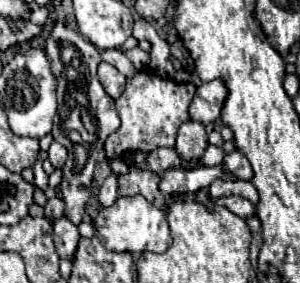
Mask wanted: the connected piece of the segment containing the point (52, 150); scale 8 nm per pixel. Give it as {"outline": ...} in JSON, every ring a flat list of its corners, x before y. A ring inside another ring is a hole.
{"outline":[[53,141,53,145,49,147,49,161,55,169,61,169,67,161,67,149,63,149,63,145,59,145,57,141]]}

